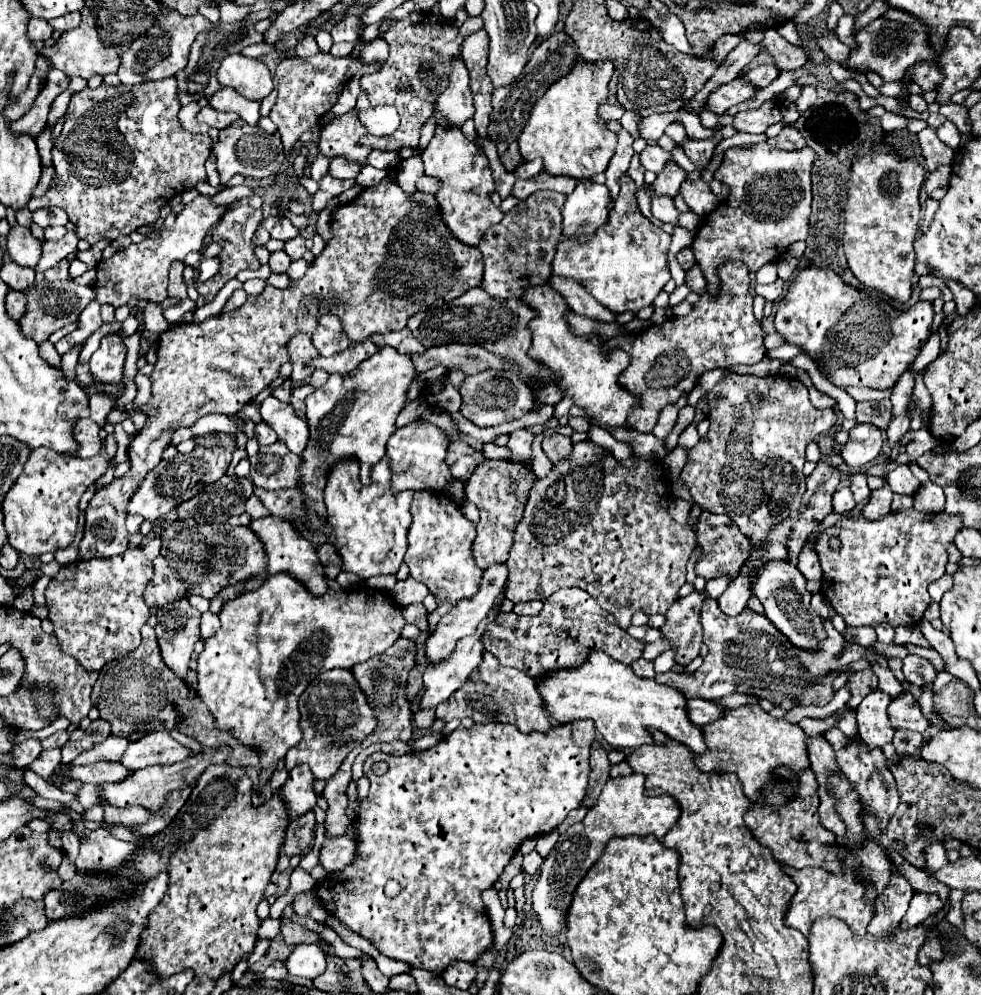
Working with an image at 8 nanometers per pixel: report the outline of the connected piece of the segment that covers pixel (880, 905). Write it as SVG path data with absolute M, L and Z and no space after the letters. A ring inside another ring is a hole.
M892 875L888 889L874 903L874 919L868 933L876 939L892 939L896 925L902 921L914 891L902 875Z

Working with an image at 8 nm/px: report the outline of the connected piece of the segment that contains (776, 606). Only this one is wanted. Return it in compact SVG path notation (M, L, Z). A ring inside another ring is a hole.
M784 559L766 561L754 579L752 591L762 601L766 617L776 627L780 627L780 631L794 645L802 645L800 649L816 649L816 645L820 643L820 637L824 637L822 619L812 611L812 607L810 607L812 593L806 587L806 577L800 573L800 569L792 561L788 561L788 559L786 561Z

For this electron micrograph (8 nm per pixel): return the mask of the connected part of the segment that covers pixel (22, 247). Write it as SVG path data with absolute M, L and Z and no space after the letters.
M18 225L10 231L6 247L8 247L8 255L12 257L14 263L36 269L36 265L42 257L42 245L44 245L44 241L36 239L28 227Z

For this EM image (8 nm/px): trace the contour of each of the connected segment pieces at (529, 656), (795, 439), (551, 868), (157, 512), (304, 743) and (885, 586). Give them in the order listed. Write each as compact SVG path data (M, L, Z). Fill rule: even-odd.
M578 587L558 589L552 597L548 597L548 601L544 601L544 607L536 617L518 617L512 611L498 611L496 621L486 625L480 641L502 667L524 671L534 681L540 681L558 669L580 667L596 649L608 653L624 665L632 665L642 657L646 647L644 641L634 639L626 629L620 629L614 617L600 609L600 605L588 593L584 593L584 589Z
M732 373L718 383L706 399L710 403L710 431L708 437L700 439L700 443L688 453L688 463L684 465L680 477L702 509L732 517L740 531L750 539L752 549L756 549L760 543L768 541L768 529L774 523L784 521L784 517L800 507L800 499L806 489L803 473L806 445L818 435L828 432L836 423L837 416L833 409L814 409L804 383L782 375L756 377ZM752 389L764 393L768 401L764 401L764 405L744 405L744 397L748 397Z
M640 773L608 779L596 805L588 811L588 815L580 823L574 823L568 831L560 835L556 847L544 859L540 881L532 891L532 907L546 933L554 935L564 927L572 893L576 885L582 881L582 877L588 873L588 869L598 861L608 839L616 835L626 837L626 835L650 835L650 833L662 839L676 825L676 817L680 817L678 801L674 801L668 795L648 797L644 791L644 781L646 777Z
M196 447L192 453L182 455L178 453L174 459L170 461L160 461L140 483L140 487L136 489L136 493L132 495L130 503L128 503L128 515L142 515L146 521L156 521L162 515L166 515L174 505L188 501L190 497L198 495L206 485L218 481L228 465L232 461L232 453L226 447Z
M332 669L328 673L320 673L320 677L316 677L316 681L312 681L312 685L308 685L308 689L300 695L300 715L304 739L284 757L286 769L290 771L296 765L308 763L318 779L332 777L346 755L360 747L364 737L376 729L376 717L372 717L372 709L368 709L364 693L360 693L350 669Z
M906 509L900 513L888 513L880 521L864 521L862 515L842 517L836 525L820 533L816 551L822 565L822 595L828 591L828 601L844 617L850 627L876 627L888 623L898 625L918 625L924 611L930 605L928 585L946 573L948 547L954 543L954 535L962 529L960 515L948 513L922 513L916 509ZM836 537L840 541L838 549L832 549L828 541Z

